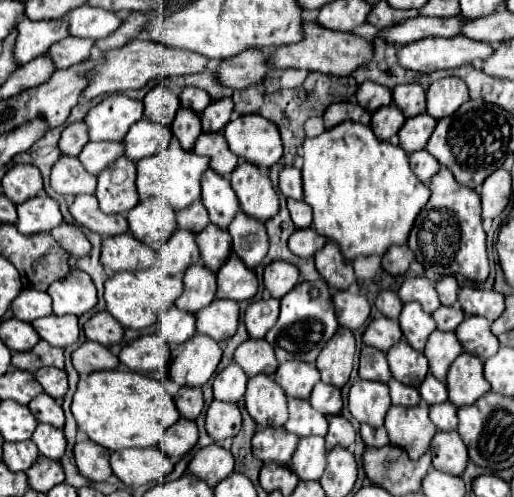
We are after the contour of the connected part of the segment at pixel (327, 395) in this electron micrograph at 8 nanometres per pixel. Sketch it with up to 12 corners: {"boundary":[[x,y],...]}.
{"boundary":[[319,381],[309,401],[323,415],[343,407],[341,389]]}

